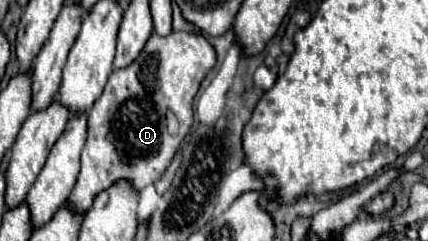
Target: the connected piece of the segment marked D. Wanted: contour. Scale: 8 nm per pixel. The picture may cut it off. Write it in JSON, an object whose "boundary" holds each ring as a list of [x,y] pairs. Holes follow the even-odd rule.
{"boundary":[[[172,32],[166,38],[152,34],[142,54],[128,68],[114,70],[110,74],[102,96],[88,112],[88,138],[82,148],[80,174],[68,196],[72,212],[86,216],[86,212],[92,208],[94,196],[98,196],[98,192],[110,188],[110,184],[118,180],[128,180],[136,192],[142,192],[142,188],[154,184],[166,172],[184,136],[190,132],[194,120],[192,100],[200,88],[200,82],[214,64],[216,64],[216,52],[204,36],[198,36],[194,32]],[[170,118],[176,120],[176,126],[170,124]]]}

